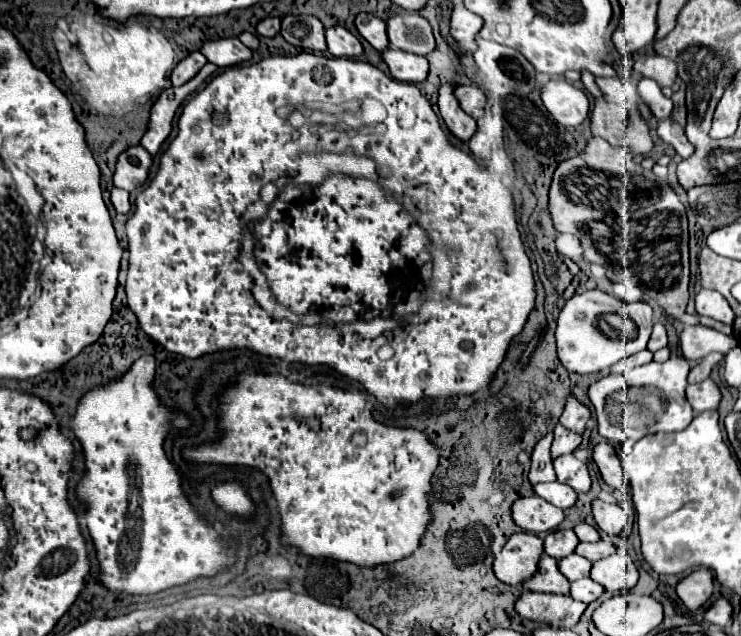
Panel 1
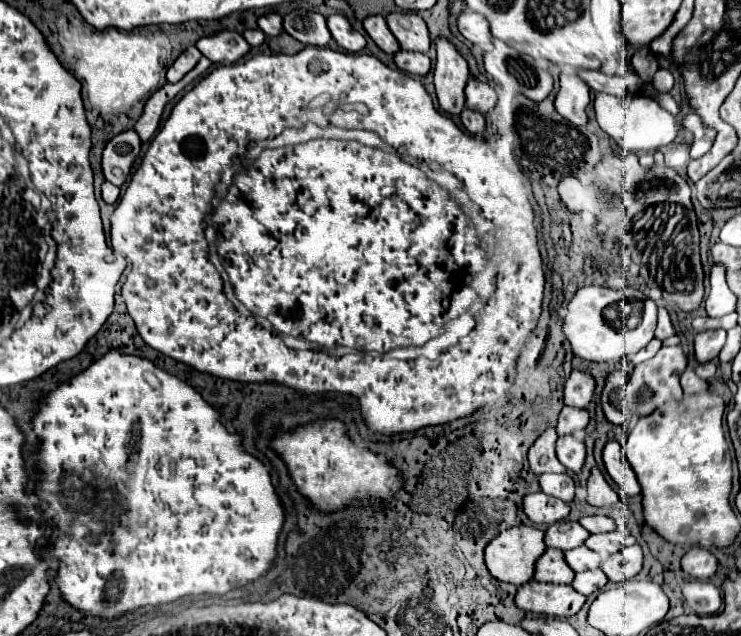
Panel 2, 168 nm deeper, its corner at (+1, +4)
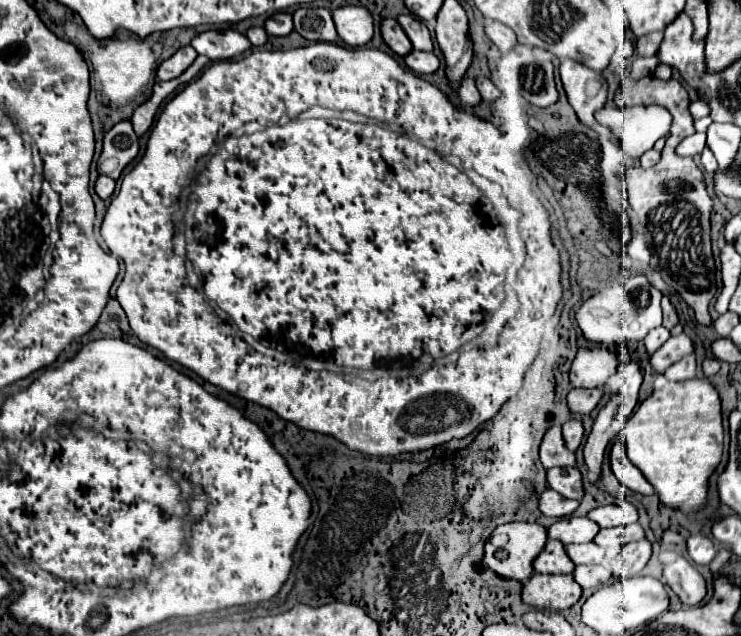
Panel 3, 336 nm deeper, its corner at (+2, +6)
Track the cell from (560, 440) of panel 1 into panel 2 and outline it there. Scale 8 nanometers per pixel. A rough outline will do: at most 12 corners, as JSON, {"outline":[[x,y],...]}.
{"outline":[[564,406],[558,436],[572,436],[588,426],[588,412]]}

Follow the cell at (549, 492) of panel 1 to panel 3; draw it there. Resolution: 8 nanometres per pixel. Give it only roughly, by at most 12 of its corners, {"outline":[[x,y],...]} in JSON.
{"outline":[[551,468],[549,488],[567,498],[583,498],[579,468]]}

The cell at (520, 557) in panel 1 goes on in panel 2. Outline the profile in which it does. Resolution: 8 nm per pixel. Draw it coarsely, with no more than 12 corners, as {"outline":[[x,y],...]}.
{"outline":[[534,526],[500,532],[486,566],[500,582],[522,586],[546,550]]}

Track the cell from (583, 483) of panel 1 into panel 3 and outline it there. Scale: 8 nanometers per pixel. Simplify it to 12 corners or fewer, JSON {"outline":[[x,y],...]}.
{"outline":[[579,418],[563,424],[563,438],[569,450],[577,450],[583,438]]}

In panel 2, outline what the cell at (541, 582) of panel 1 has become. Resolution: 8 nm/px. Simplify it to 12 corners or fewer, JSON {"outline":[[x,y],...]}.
{"outline":[[548,548],[536,562],[536,582],[574,580],[560,550]]}

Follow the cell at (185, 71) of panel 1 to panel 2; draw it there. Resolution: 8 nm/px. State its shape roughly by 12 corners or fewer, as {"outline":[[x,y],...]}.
{"outline":[[196,46],[176,58],[168,68],[168,82],[178,82],[198,64],[202,54]]}

